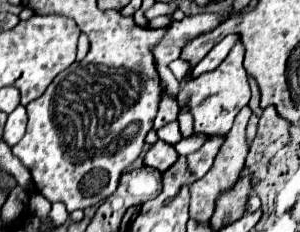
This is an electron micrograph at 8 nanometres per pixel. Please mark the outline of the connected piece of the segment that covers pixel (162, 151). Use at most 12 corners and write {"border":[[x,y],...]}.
{"border":[[157,141],[145,155],[145,165],[167,171],[177,151]]}

